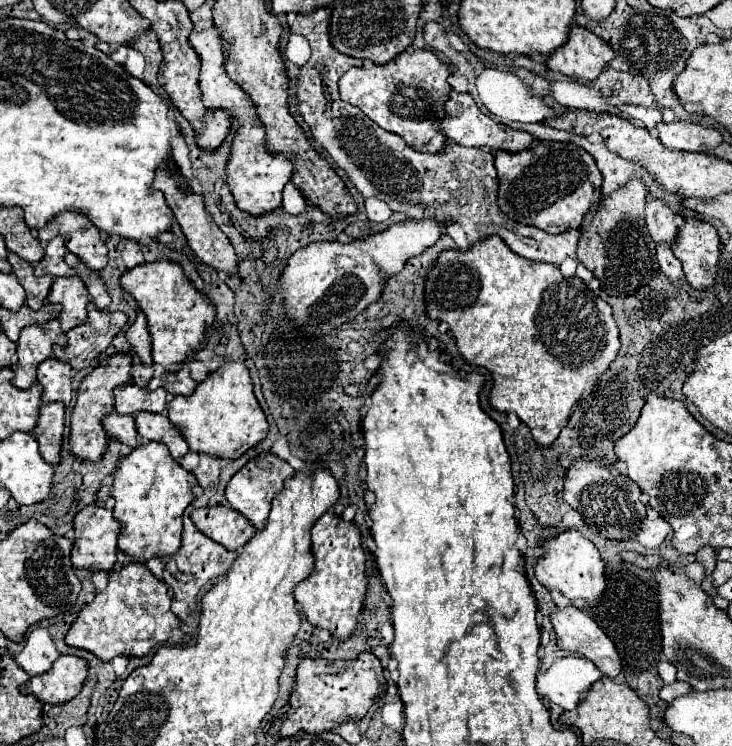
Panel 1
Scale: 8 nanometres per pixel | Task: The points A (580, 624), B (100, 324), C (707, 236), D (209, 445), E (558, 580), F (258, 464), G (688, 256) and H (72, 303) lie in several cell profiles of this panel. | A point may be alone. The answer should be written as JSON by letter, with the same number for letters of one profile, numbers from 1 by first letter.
{"A":1,"B":2,"C":3,"D":4,"E":5,"F":6,"G":3,"H":7}

